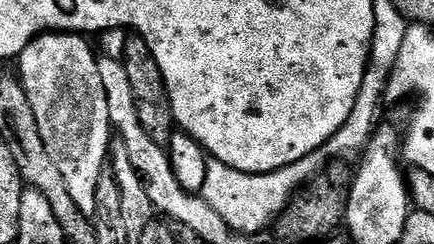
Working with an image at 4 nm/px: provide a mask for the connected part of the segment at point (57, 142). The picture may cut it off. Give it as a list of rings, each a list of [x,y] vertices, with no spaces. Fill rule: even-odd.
[[[46,33],[32,39],[19,56],[19,78],[35,109],[39,134],[51,161],[59,165],[75,205],[85,215],[95,213],[95,189],[107,167],[111,142],[111,124],[107,113],[107,89],[99,77],[98,52],[84,34]]]

